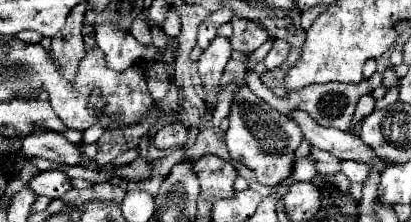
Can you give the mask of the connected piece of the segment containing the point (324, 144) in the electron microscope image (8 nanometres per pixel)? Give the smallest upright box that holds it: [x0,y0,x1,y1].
[289,112,391,172]

